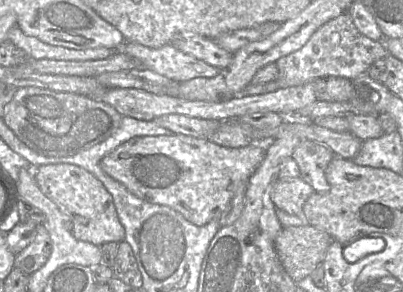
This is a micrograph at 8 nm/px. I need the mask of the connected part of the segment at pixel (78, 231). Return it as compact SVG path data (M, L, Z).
M48 164L34 169L37 185L67 217L67 227L73 236L97 246L108 242L123 242L125 229L120 223L112 195L93 174L73 164Z

